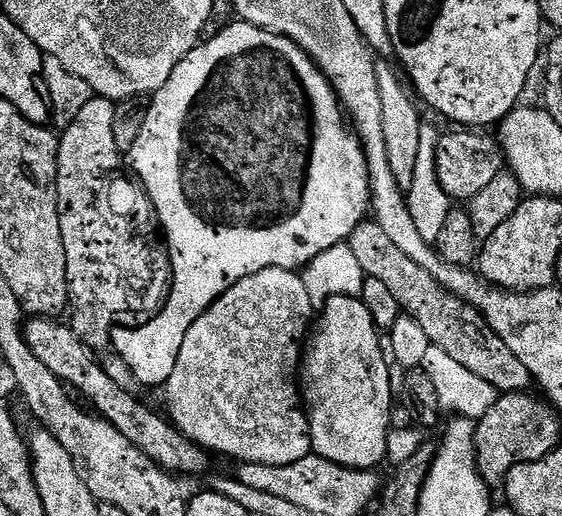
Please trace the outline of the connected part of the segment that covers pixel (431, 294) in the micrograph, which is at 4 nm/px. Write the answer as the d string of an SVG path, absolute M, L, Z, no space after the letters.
M364 219L357 230L353 230L349 243L353 258L357 258L364 277L377 278L393 293L393 298L397 298L400 309L406 316L413 318L413 322L417 322L417 326L425 330L431 347L445 350L445 354L449 354L453 362L465 366L469 374L477 374L477 378L489 382L496 393L527 392L532 387L531 375L521 363L521 358L517 358L517 354L513 354L513 350L509 350L509 346L501 342L501 338L479 310L458 300L441 286L441 282L433 278L433 274L429 274L429 270L417 266L417 262L413 262L413 258L407 257L389 239L374 219Z

